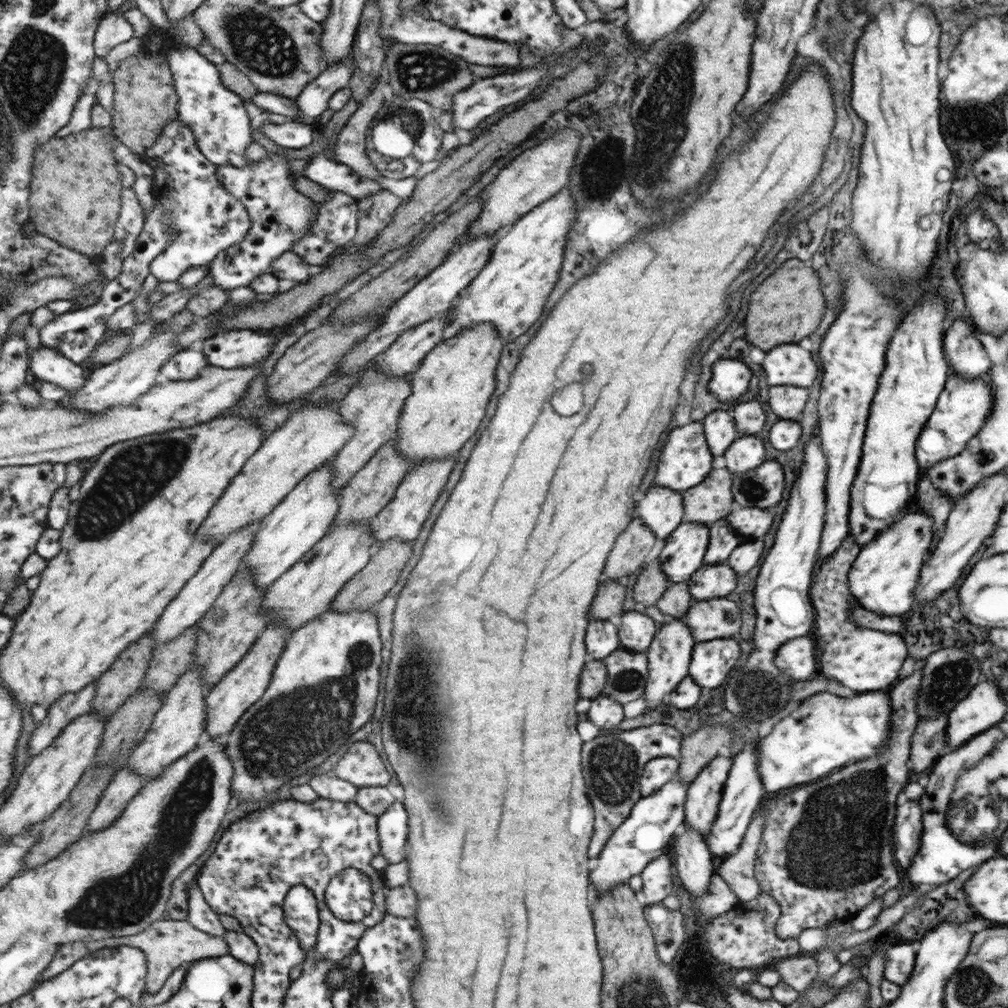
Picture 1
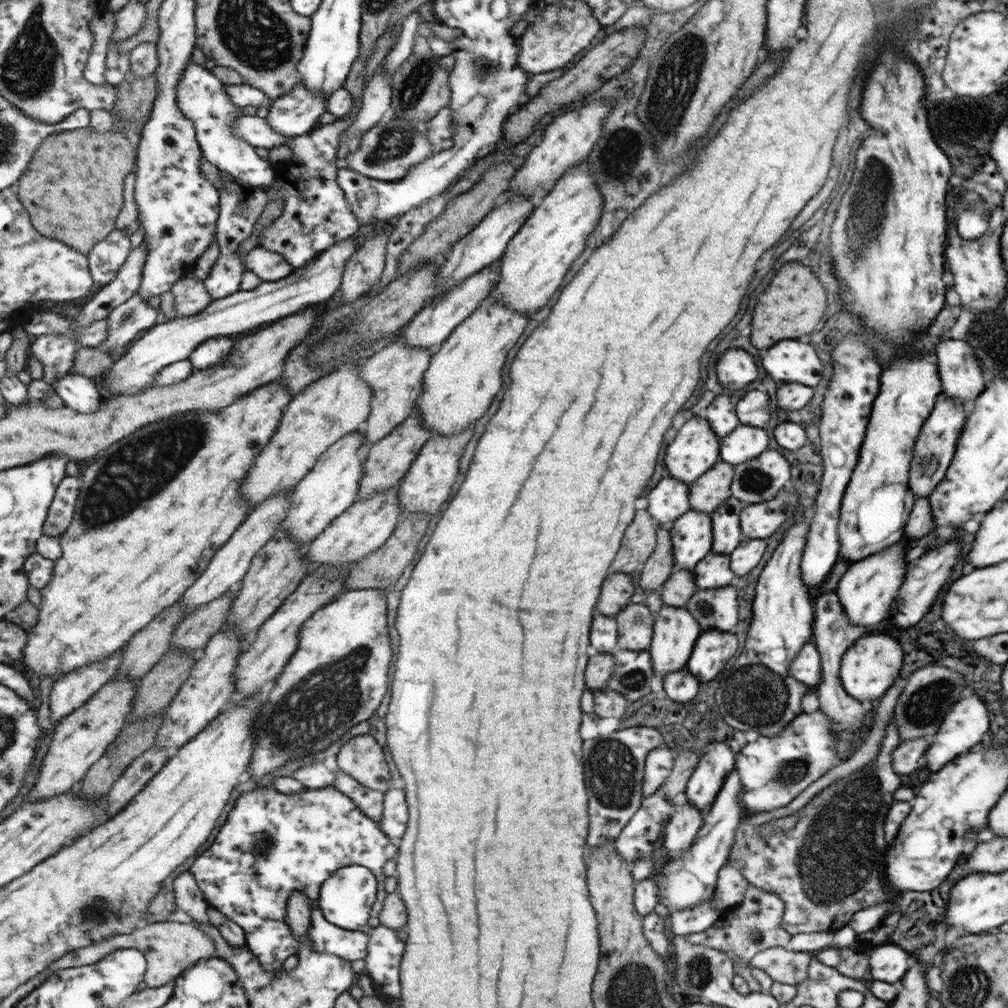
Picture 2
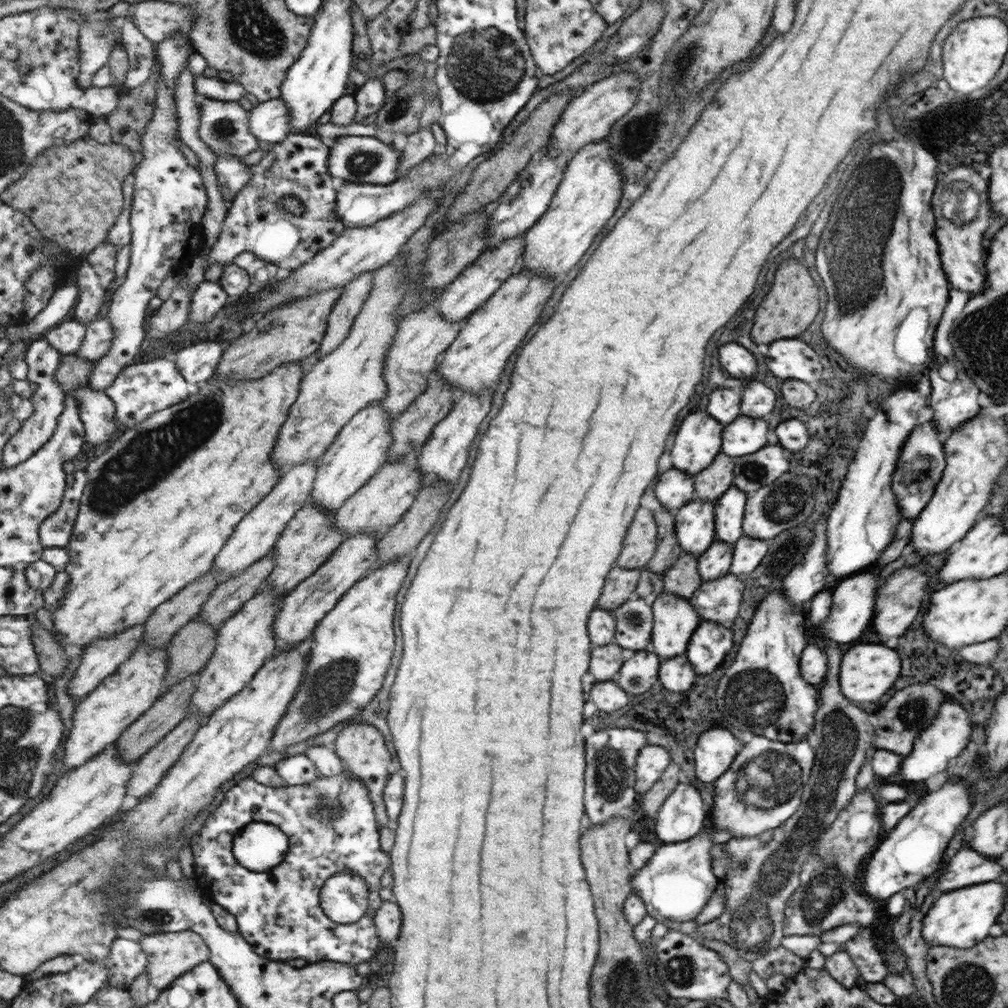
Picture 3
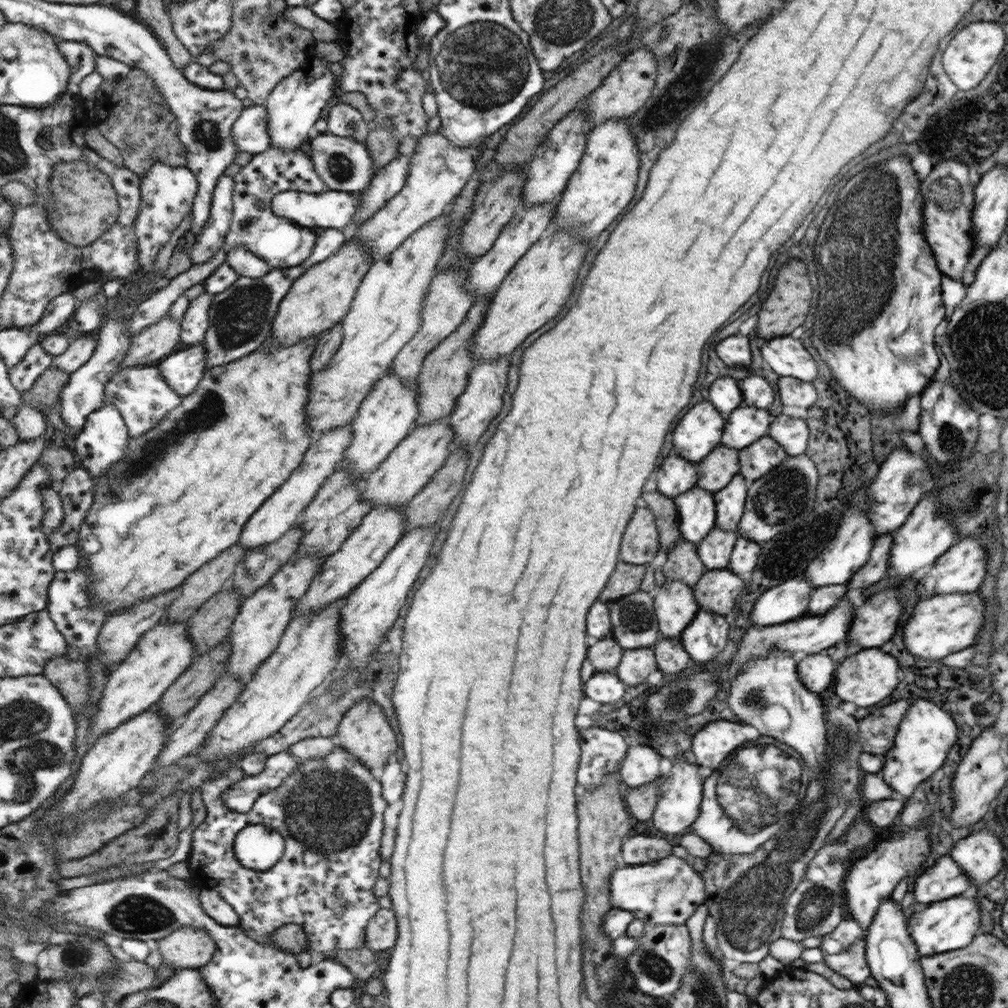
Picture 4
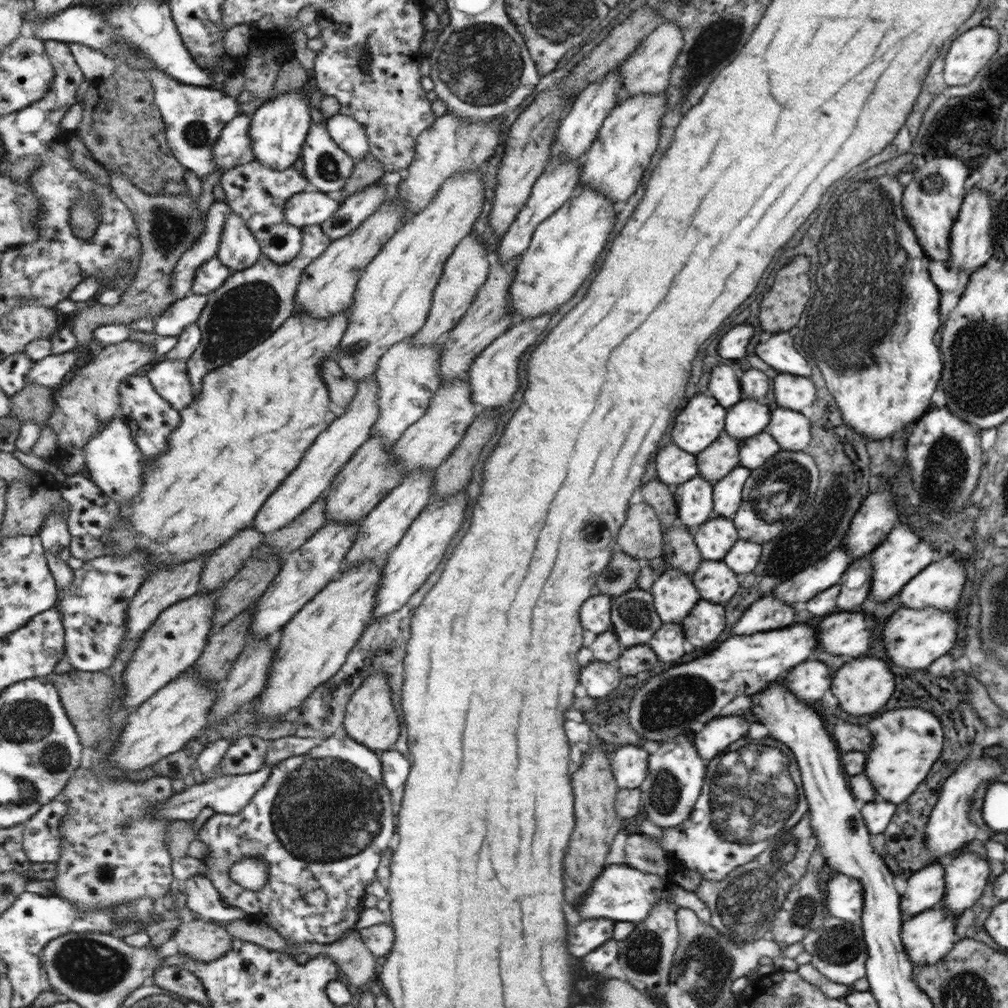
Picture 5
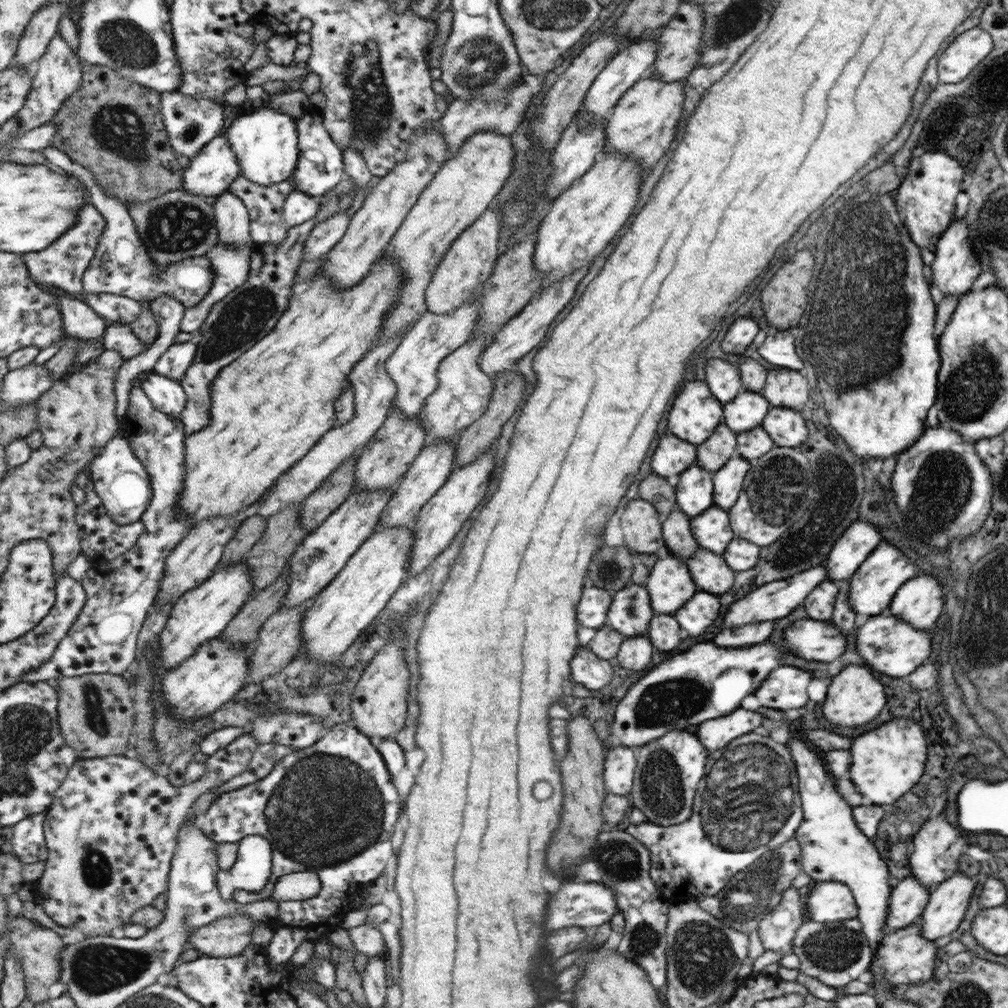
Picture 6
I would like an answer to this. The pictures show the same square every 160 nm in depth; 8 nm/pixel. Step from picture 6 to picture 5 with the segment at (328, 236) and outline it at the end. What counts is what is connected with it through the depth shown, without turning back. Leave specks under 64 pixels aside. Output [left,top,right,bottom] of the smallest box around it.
[320,181,387,240]

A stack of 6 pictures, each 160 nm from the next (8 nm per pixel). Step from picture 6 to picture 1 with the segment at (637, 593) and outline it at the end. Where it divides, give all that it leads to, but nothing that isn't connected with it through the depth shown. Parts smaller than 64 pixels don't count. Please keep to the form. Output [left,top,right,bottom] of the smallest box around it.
[617,608,655,653]

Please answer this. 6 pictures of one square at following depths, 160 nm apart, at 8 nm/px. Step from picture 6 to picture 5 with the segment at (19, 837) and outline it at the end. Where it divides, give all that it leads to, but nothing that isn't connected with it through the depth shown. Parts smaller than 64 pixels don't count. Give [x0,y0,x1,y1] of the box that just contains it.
[23,801,70,863]

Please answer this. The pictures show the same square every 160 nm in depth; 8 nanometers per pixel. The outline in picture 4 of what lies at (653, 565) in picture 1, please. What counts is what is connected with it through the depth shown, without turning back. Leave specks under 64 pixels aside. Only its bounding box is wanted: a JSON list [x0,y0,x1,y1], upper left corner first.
[641,492,679,557]

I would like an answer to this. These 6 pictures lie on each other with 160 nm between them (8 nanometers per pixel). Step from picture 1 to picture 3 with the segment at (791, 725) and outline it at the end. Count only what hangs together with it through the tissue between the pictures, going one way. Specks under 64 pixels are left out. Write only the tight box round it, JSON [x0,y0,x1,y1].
[709,735,815,838]

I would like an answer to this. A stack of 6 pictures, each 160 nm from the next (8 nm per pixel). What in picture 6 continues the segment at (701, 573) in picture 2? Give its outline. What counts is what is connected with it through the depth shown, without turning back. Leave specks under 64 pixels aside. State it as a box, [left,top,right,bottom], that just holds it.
[691,506,735,555]

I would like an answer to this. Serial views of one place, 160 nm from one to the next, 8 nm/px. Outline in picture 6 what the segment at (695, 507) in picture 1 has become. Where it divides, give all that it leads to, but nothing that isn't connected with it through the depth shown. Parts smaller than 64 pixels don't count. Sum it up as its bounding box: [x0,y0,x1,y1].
[696,423,737,472]

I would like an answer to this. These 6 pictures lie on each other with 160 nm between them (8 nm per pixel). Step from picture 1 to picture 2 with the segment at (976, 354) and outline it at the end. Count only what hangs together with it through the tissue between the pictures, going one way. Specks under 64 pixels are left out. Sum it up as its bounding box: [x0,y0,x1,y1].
[934,338,984,407]

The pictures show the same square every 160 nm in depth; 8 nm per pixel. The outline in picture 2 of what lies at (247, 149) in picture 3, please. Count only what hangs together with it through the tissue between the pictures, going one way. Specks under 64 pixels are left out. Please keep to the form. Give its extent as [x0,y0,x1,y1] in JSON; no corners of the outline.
[235,115,291,149]

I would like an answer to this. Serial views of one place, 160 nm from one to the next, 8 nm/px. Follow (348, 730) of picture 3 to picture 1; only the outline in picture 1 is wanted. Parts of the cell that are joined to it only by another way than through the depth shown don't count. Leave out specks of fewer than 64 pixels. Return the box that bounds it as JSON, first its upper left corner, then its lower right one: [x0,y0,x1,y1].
[335,742,389,788]

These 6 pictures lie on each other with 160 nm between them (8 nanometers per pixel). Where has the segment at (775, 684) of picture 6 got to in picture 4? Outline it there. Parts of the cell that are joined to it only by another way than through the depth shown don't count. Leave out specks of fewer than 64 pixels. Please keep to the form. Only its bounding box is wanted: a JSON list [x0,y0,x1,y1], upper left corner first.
[796,654,833,694]

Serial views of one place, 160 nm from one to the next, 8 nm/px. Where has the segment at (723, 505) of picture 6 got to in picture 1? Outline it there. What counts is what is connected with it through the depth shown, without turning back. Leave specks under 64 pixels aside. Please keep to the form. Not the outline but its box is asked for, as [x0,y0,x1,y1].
[705,518,741,564]

